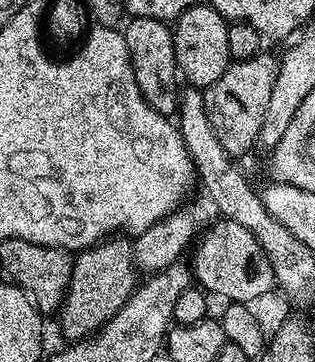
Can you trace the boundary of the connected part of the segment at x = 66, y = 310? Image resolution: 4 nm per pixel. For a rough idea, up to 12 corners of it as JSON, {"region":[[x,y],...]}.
{"region":[[132,243],[73,258],[58,312],[68,341],[108,324],[136,290]]}

